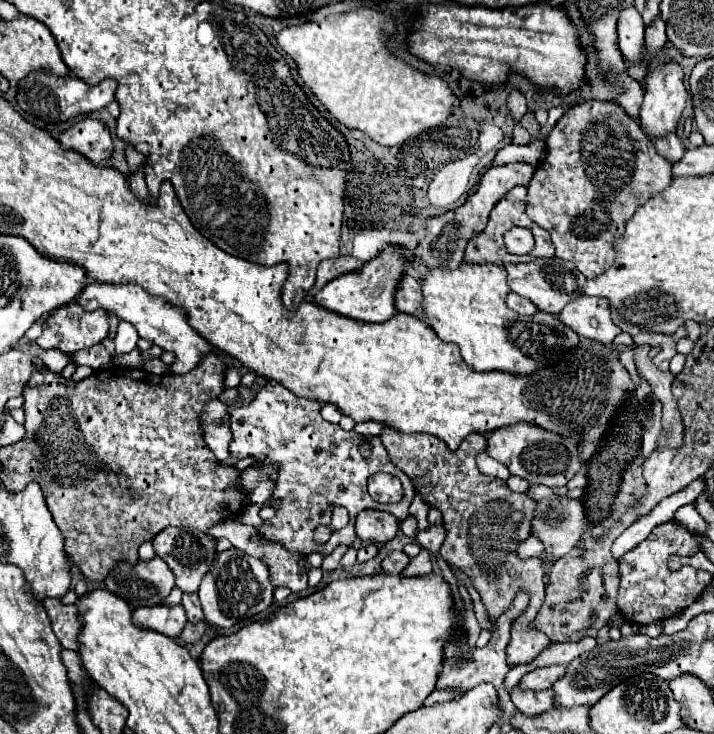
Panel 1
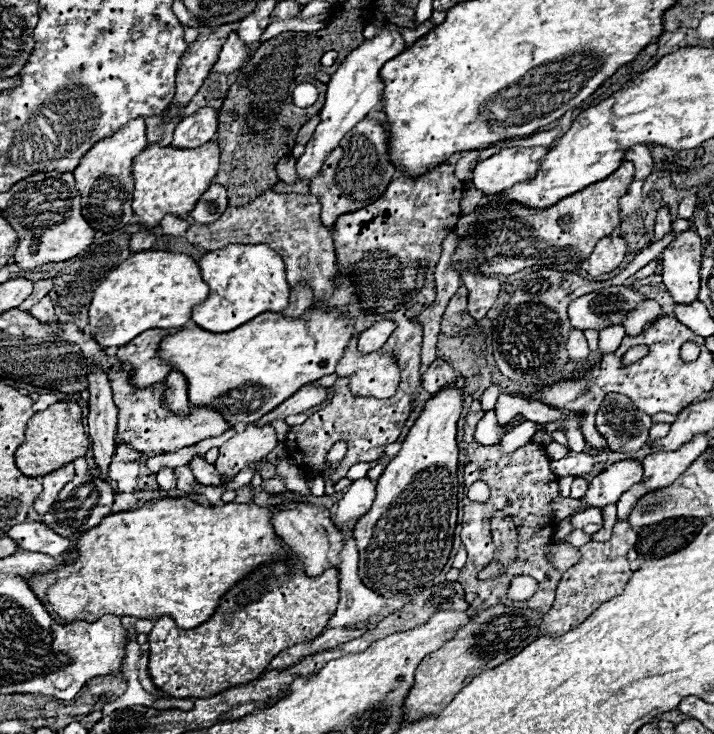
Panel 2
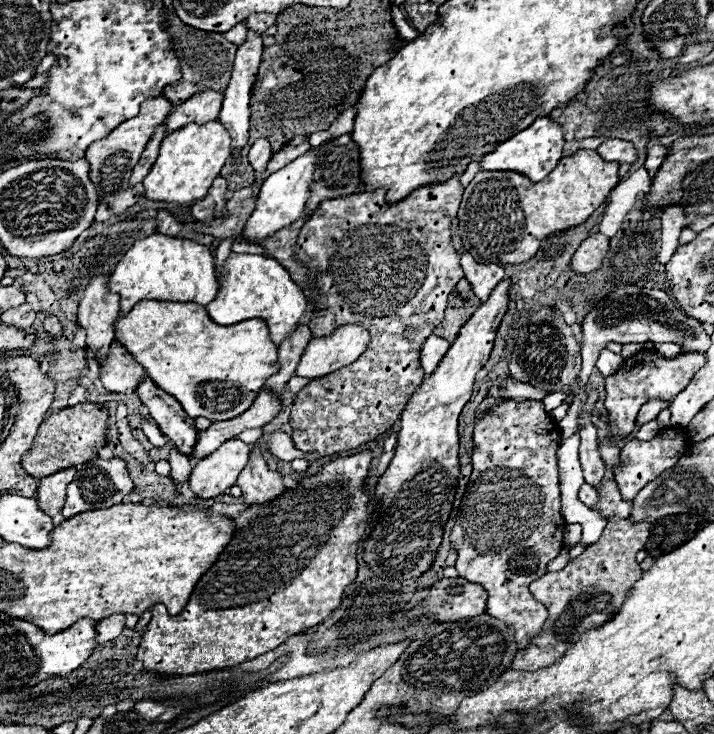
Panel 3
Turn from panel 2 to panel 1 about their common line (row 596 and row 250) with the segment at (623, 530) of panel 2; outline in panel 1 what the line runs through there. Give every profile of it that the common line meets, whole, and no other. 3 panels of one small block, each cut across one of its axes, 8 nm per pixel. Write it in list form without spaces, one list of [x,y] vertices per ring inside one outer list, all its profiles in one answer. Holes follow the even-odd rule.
[[[584,102],[572,106],[546,140],[546,158],[528,184],[528,216],[550,232],[556,258],[570,260],[588,278],[596,278],[612,266],[612,240],[624,232],[628,216],[648,198],[666,190],[672,182],[672,164],[664,160],[644,136],[636,120],[614,102]]]

